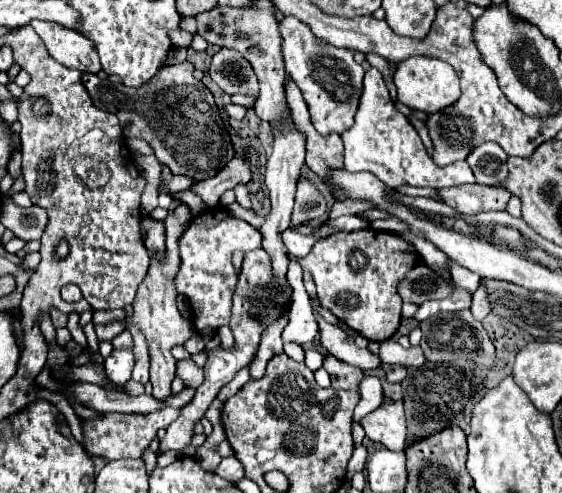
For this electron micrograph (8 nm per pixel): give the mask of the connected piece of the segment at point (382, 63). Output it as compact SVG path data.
M365 54L365 58L371 62L371 66L375 66L375 68L379 68L381 72L383 72L383 76L385 76L385 82L387 82L387 86L389 86L389 92L391 92L391 98L395 100L397 96L395 96L395 86L393 86L393 80L391 80L391 74L393 74L393 66L383 58L383 56L379 56L379 54Z

